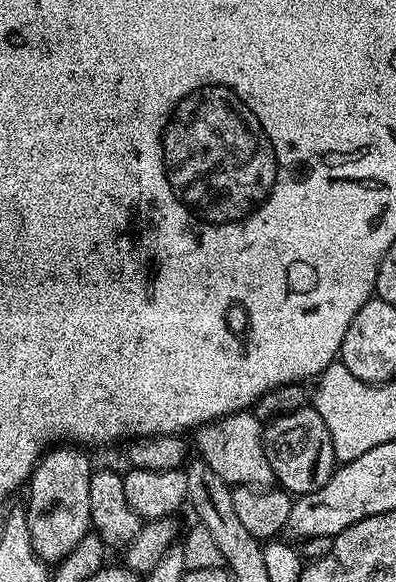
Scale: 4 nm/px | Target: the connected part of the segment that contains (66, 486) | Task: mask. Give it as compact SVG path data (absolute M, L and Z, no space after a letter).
M54 445L34 466L28 480L30 504L24 507L32 549L46 565L57 564L91 530L90 511L86 499L90 496L92 466L85 450L74 445Z

